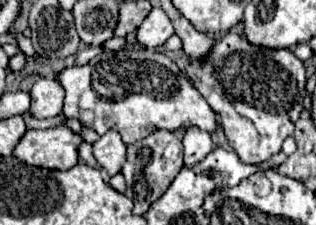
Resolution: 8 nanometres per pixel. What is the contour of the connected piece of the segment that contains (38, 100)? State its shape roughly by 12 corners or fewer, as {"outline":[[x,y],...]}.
{"outline":[[39,78],[31,88],[31,114],[55,118],[63,108],[57,78]]}

